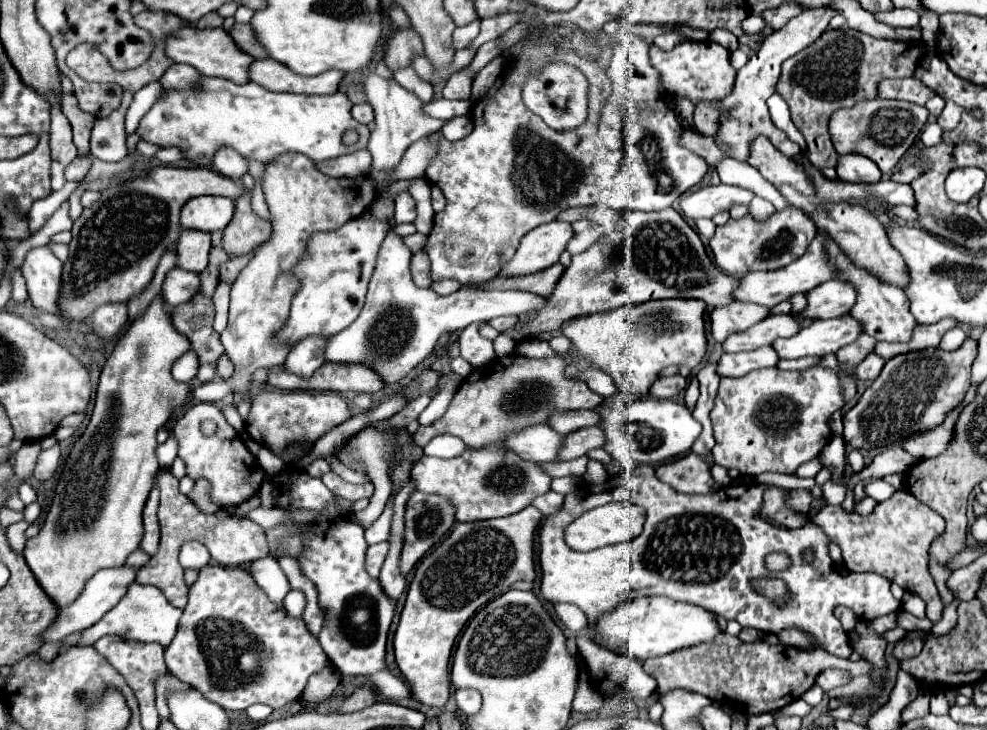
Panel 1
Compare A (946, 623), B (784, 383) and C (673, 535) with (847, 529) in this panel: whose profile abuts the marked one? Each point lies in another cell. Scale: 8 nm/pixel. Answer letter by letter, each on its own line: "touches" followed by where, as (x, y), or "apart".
A: touches (941, 616)
B: apart
C: touches (820, 527)

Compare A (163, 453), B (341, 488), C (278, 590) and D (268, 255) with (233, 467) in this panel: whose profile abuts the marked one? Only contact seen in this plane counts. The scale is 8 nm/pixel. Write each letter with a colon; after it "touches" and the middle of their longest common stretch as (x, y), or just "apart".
A: touches (177, 442)
B: apart
C: apart
D: touches (205, 402)

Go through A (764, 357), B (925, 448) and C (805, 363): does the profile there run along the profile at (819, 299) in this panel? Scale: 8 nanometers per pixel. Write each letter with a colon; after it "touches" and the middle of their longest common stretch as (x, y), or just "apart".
A: apart
B: apart
C: apart

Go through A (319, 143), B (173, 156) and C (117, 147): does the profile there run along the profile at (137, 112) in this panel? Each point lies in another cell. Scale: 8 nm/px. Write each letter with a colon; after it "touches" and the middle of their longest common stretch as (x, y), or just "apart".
A: touches (148, 110)
B: apart
C: touches (126, 113)

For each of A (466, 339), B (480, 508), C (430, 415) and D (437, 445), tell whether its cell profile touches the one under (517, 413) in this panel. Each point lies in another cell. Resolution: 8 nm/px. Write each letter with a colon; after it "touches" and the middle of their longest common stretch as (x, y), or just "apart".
A: touches (485, 364)
B: touches (475, 448)
C: touches (446, 409)
D: touches (445, 434)

